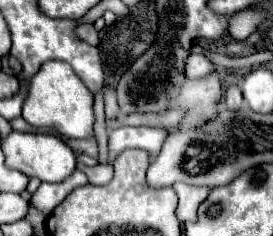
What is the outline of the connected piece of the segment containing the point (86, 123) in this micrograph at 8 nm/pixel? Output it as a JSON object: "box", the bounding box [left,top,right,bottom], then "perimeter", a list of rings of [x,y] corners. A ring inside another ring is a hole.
{"box":[23,60,93,138],"perimeter":[[[51,60],[31,76],[27,84],[27,98],[23,102],[23,118],[31,126],[51,126],[67,138],[93,136],[93,96],[91,90],[75,76],[67,62]]]}

